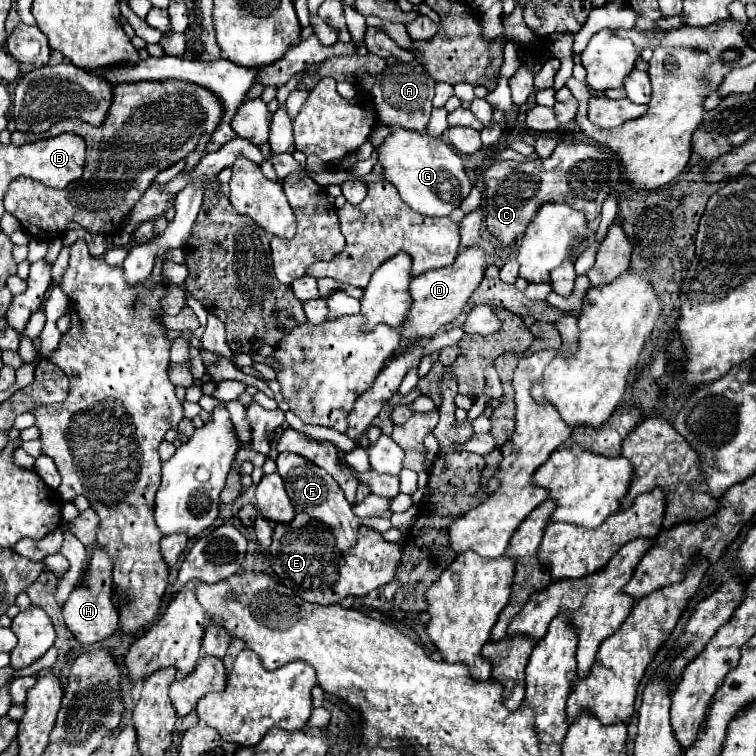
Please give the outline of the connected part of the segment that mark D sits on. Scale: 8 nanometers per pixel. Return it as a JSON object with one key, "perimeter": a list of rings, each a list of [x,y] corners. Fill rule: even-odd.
{"perimeter":[[[466,248],[458,254],[456,262],[450,266],[444,266],[440,270],[428,270],[410,282],[410,298],[412,298],[412,308],[408,312],[408,322],[400,326],[400,350],[396,350],[394,356],[402,354],[404,350],[420,346],[424,338],[432,338],[438,328],[450,324],[452,320],[458,318],[462,308],[468,304],[472,292],[480,286],[484,278],[484,252],[482,248]]]}

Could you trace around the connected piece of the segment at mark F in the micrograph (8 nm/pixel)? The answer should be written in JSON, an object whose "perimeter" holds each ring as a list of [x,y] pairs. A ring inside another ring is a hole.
{"perimeter":[[[282,452],[276,458],[276,466],[278,466],[278,474],[284,480],[284,486],[286,486],[286,492],[290,496],[290,500],[292,500],[294,510],[308,514],[310,520],[326,526],[334,534],[338,550],[348,552],[348,548],[352,548],[356,544],[356,534],[358,534],[360,526],[371,527],[380,533],[392,528],[390,519],[375,517],[362,520],[362,518],[358,518],[352,512],[352,506],[344,498],[344,492],[336,484],[336,480],[328,472],[320,470],[314,462],[308,462],[306,458],[300,458],[298,454],[292,454],[292,452]]]}

